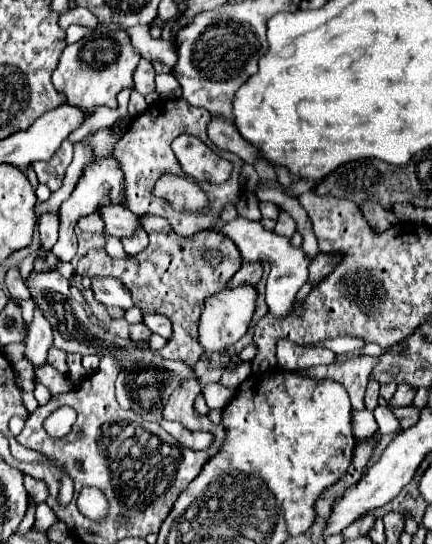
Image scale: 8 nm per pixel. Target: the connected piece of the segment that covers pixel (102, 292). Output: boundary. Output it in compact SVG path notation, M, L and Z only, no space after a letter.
M92 279L92 291L96 301L100 301L106 307L114 305L114 307L130 309L134 305L130 291L122 287L120 279Z

